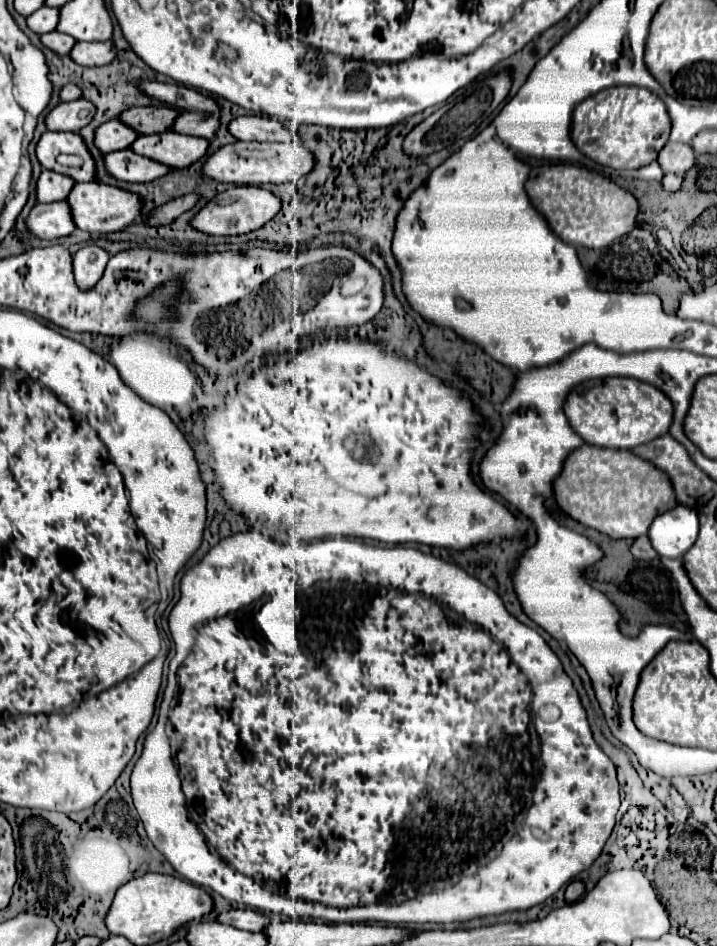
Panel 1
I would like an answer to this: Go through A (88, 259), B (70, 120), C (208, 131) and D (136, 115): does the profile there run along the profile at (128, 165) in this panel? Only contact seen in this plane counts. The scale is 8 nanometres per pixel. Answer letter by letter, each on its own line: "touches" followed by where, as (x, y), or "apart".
A: apart
B: apart
C: apart
D: apart

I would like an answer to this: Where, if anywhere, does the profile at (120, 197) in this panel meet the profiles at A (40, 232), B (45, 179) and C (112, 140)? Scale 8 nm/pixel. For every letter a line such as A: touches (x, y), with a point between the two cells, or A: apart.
A: touches (70, 214)
B: touches (69, 192)
C: apart

